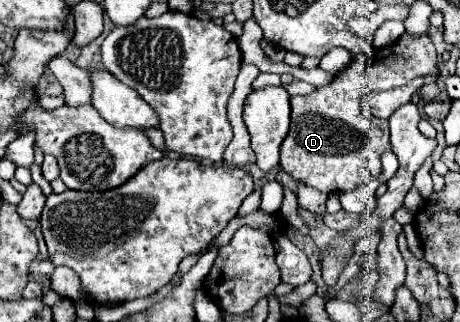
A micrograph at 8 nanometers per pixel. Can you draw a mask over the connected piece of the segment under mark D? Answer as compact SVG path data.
M405 32L395 44L383 48L379 54L381 56L377 60L371 60L367 68L359 68L357 58L355 58L347 68L337 72L337 76L327 86L321 86L307 96L293 96L291 98L291 126L289 126L287 138L281 144L281 162L279 164L295 180L301 180L307 186L313 186L325 194L333 194L333 192L339 194L339 192L355 190L367 178L381 174L381 156L391 150L389 126L387 126L387 120L379 120L379 118L367 120L363 116L363 112L361 112L363 98L371 92L393 88L395 84L405 86L405 84L413 82L415 78L425 78L429 74L437 76L439 70L437 70L435 46L433 46L431 38L425 34L411 36Z

